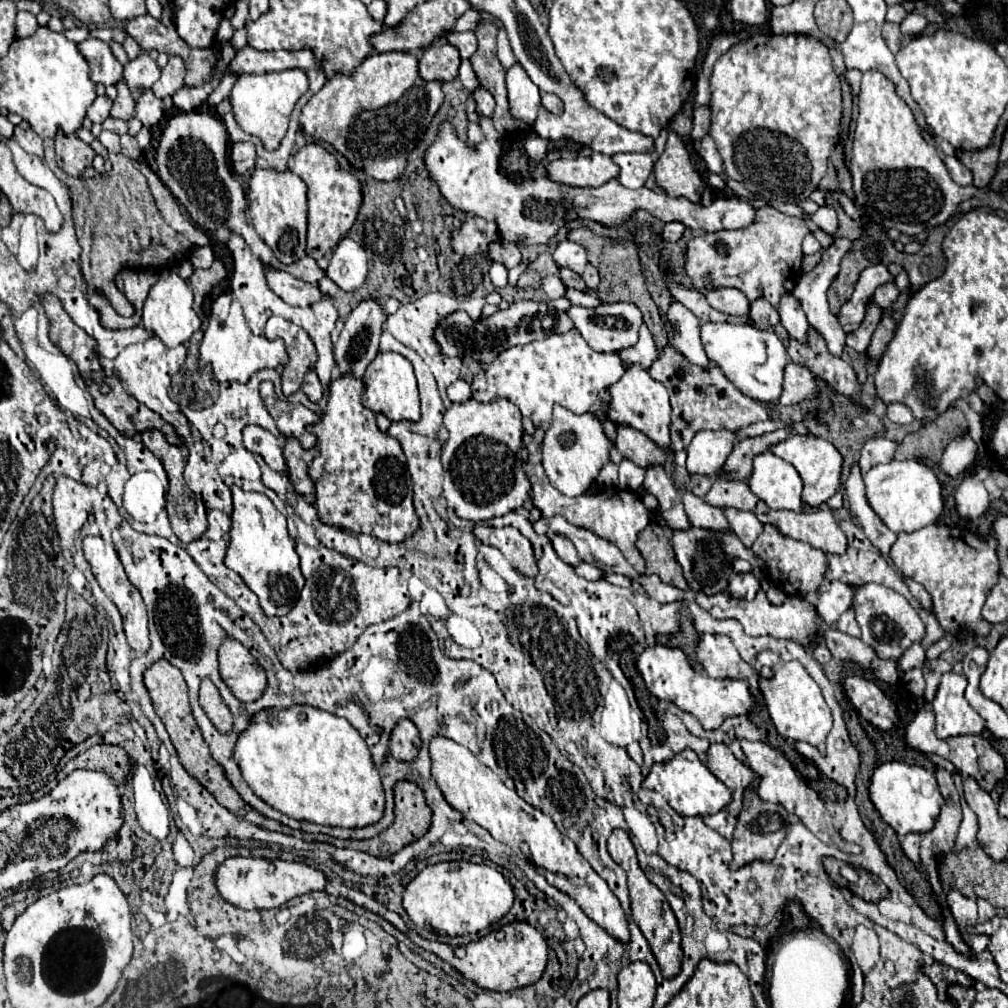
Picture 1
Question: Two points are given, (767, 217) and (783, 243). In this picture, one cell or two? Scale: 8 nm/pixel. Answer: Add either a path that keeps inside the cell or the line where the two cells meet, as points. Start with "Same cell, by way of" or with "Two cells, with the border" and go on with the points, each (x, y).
Same cell, by way of (779, 230)

